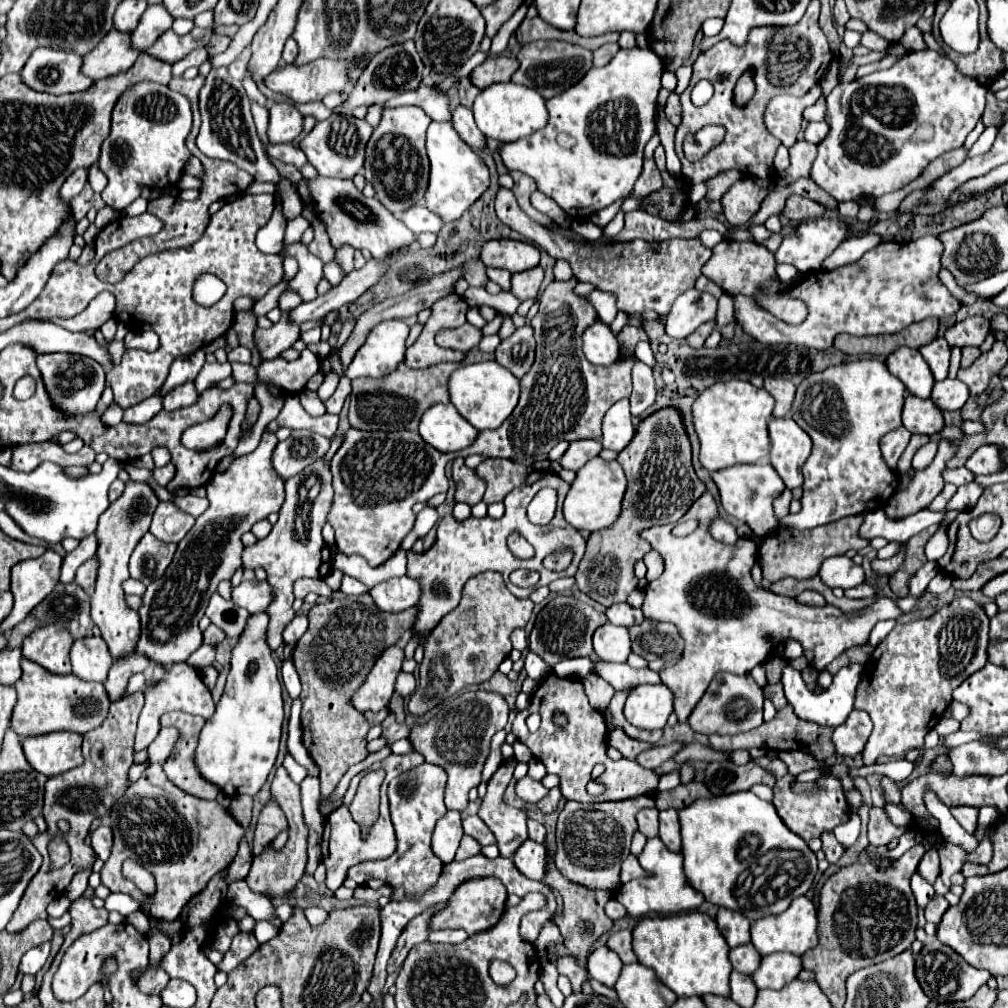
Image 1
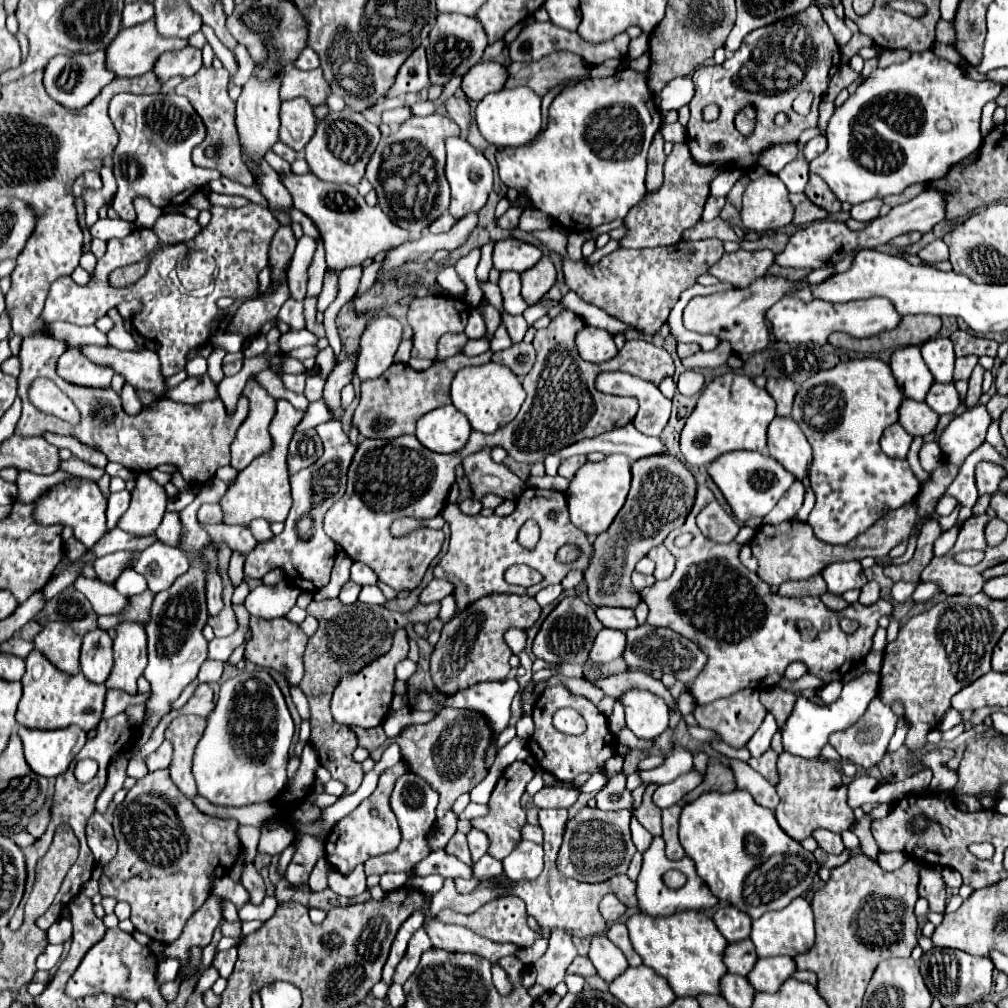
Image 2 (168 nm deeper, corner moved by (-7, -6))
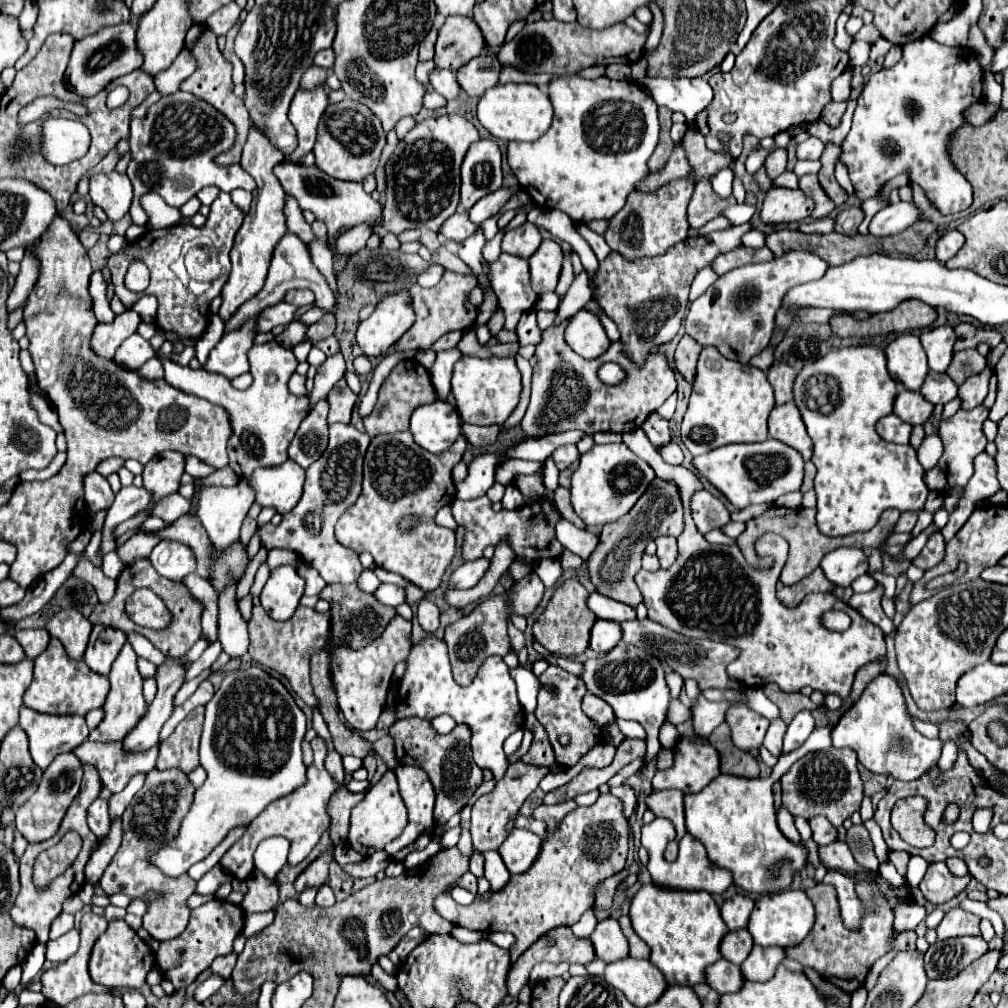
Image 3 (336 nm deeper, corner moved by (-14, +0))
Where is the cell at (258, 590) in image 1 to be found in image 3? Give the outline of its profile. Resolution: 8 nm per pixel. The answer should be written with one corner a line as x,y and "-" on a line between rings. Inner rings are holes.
277,566
275,570
271,570
271,576
259,596
259,602
273,620
285,622
295,614
303,590
305,580
297,574
295,566

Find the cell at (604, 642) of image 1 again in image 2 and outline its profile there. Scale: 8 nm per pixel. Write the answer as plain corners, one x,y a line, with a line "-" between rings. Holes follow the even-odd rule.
604,628
604,630
600,630
600,634
594,640
590,658
594,662
608,664
608,662
614,662
614,660
622,658
624,648
626,648
626,634
620,632
620,630

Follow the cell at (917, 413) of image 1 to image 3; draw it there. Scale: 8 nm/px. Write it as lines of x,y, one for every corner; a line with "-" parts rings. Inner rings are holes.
901,390
893,404
893,414
897,414
901,420
905,420
911,426
923,424
933,412
933,404
927,402
919,392

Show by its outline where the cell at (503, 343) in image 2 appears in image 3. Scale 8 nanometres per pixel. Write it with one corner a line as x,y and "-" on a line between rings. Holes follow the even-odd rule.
501,254
489,264
489,282
505,314
505,328
515,330
521,314
531,310
539,298
529,282
527,260
513,254

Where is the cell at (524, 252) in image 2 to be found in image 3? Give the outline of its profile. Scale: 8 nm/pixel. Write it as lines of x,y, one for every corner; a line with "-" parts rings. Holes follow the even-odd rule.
525,222
523,226
505,232
501,250
507,254
513,254
513,256
531,258
535,254
535,250
539,248
539,244
541,244
539,228
531,222

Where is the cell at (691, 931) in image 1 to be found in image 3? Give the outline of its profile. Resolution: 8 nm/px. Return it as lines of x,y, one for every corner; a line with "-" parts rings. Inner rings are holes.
653,882
643,884
631,900
629,918
633,930
651,948
651,964
661,970
667,984
701,984
705,982
705,968
721,958
719,944
727,934
727,926
723,924
719,906
707,892
681,892

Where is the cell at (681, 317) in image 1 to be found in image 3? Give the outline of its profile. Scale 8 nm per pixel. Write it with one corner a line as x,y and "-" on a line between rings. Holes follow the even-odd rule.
787,252
781,258
773,258
769,262
761,262
761,264
747,264
741,268
735,268
723,276
717,278
717,282
713,286
707,288
705,294
701,294
695,302
689,304
689,312
685,318
685,332
699,342
701,346
713,346
719,350
721,356
725,356
727,360
735,360
741,364
749,364
749,360
753,356
757,356
759,352
763,352
773,336
773,318
775,312
783,300
783,296
787,294
789,288
811,282
811,280
819,280
825,272
827,272
829,264
813,254
813,252

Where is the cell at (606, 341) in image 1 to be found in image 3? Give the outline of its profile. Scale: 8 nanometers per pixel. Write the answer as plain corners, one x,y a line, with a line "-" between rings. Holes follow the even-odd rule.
579,310
565,328
565,342
583,358
597,358
609,348
609,338
595,314

